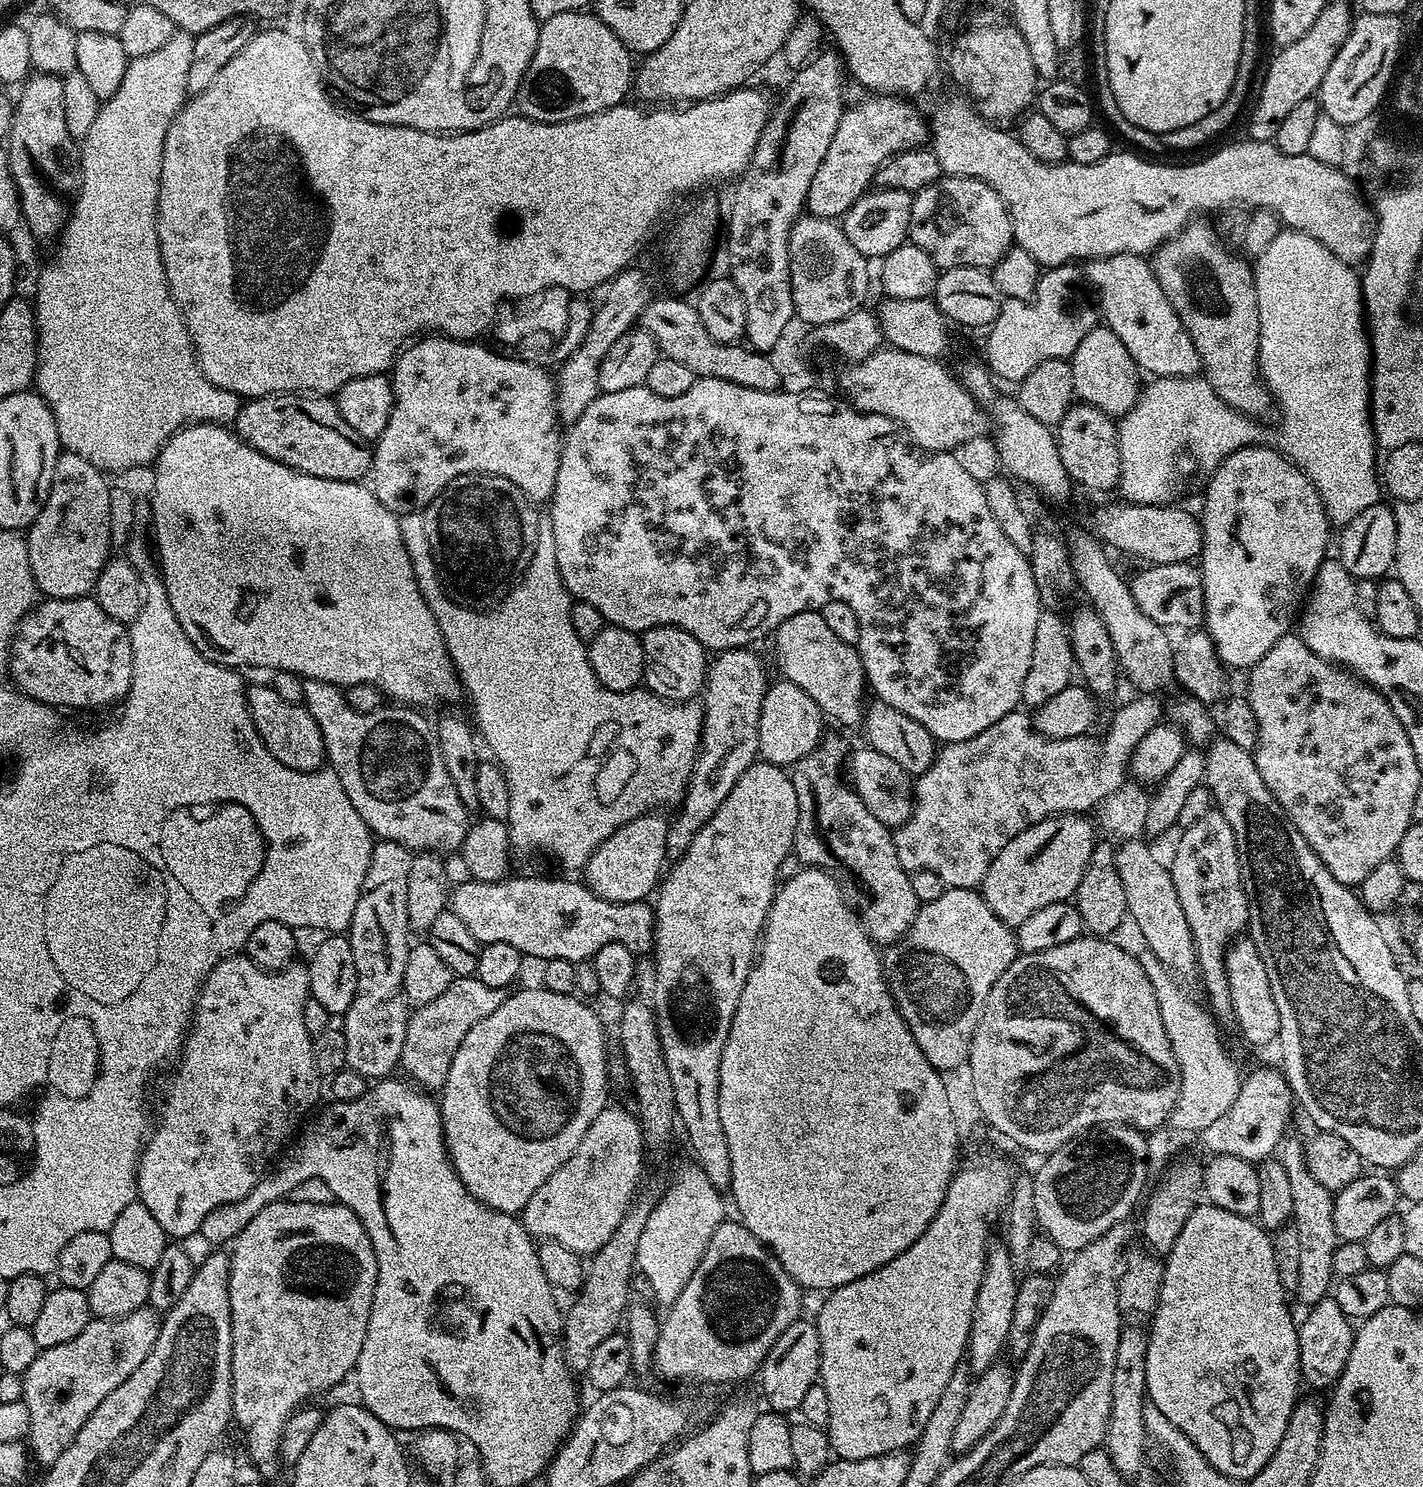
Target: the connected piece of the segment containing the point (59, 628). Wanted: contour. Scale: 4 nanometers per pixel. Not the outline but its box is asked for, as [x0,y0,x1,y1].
[8,596,132,710]

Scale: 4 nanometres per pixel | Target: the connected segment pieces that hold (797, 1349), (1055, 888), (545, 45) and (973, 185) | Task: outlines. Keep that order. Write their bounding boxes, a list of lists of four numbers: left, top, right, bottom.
[[758,1318,820,1414],[978,812,1098,930],[514,11,634,124],[908,176,1014,270]]

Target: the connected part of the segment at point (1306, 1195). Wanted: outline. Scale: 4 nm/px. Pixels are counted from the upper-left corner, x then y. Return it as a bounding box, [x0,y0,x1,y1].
[1278,1141,1338,1306]

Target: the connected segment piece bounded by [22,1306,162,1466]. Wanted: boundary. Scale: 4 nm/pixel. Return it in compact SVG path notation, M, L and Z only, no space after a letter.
M151 1306L113 1320L93 1318L78 1338L40 1351L38 1358L22 1373L23 1402L28 1411L26 1443L37 1465L51 1466L72 1445L90 1414L142 1366L146 1354L158 1342L161 1323L161 1313Z

